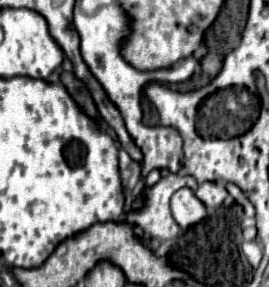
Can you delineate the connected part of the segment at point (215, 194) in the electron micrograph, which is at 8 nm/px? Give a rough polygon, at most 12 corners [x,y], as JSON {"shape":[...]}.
{"shape":[[205,181],[195,195],[205,207],[219,207],[227,189],[219,183]]}

